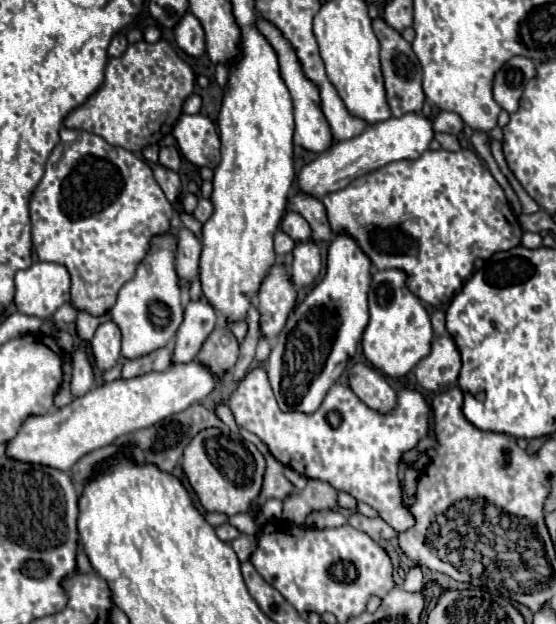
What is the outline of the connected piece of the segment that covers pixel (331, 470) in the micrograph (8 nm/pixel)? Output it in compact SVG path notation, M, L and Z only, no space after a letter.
M254 368L232 394L230 410L236 424L256 434L268 446L272 456L284 466L290 466L306 478L330 482L336 490L348 492L358 502L370 504L398 532L412 526L412 514L400 502L402 490L398 466L400 456L428 434L430 410L422 394L414 390L400 390L398 406L384 416L360 402L360 398L348 386L334 384L322 406L312 416L302 412L286 414L280 412L276 398L272 396L266 370Z

